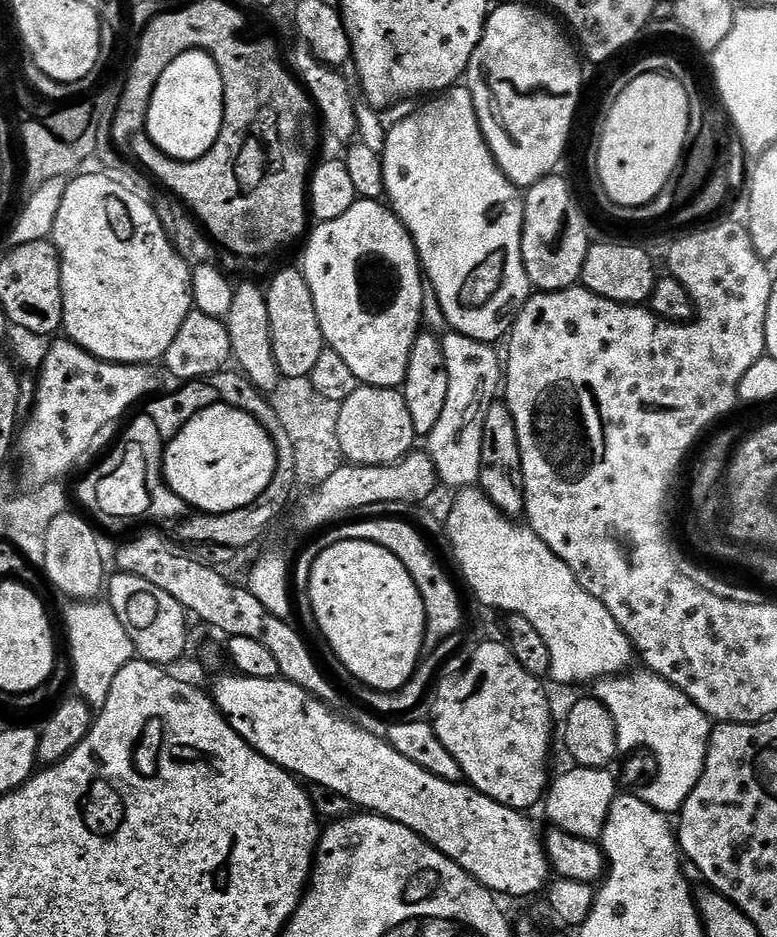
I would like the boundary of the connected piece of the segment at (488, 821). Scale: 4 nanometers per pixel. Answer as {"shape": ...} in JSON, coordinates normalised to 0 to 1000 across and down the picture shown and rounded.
{"shape":[[[297,720],[281,723],[278,731],[272,731],[270,742],[293,774],[344,811],[367,820],[398,838],[408,837],[409,840],[459,858],[463,861],[459,863],[470,868],[494,871],[523,882],[557,905],[562,905],[570,914],[579,916],[591,926],[600,928],[600,933],[605,933],[634,954],[645,957],[685,956],[689,952],[699,953],[704,949],[708,942],[708,923],[705,912],[700,909],[700,898],[696,889],[690,889],[689,882],[674,872],[678,870],[673,866],[636,856],[601,835],[586,837],[559,830],[559,826],[543,822],[543,818],[533,818],[528,809],[517,809],[517,805],[512,805],[512,800],[507,800],[507,796],[502,796],[493,784],[483,785],[481,782],[441,768],[422,752],[405,747],[398,739],[389,736],[382,730],[375,730],[372,726]]]}

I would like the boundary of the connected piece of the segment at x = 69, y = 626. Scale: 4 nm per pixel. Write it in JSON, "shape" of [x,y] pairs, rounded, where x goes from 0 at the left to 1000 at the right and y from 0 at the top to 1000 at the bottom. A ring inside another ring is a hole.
{"shape":[[[122,640],[95,642],[86,647],[82,666],[93,702],[97,740],[112,748],[115,755],[127,756],[140,745],[142,733],[152,716],[174,703],[174,692],[143,645]]]}

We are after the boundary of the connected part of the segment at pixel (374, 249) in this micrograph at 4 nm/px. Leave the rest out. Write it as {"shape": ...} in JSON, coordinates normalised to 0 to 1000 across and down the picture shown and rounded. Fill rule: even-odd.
{"shape":[[[459,212],[458,218],[450,220],[450,224],[445,224],[445,228],[440,228],[440,233],[408,238],[400,244],[391,263],[389,289],[394,301],[399,305],[399,314],[404,318],[404,331],[409,331],[409,344],[414,348],[418,368],[429,371],[450,390],[450,395],[456,395],[456,399],[463,404],[465,411],[476,414],[514,415],[523,403],[523,395],[528,386],[528,374],[533,369],[535,360],[542,358],[543,354],[541,336],[546,333],[546,312],[548,316],[548,299],[543,293],[541,273],[535,269],[535,259],[532,258],[530,251],[525,249],[523,241],[510,232],[510,227],[498,217],[488,213]]]}

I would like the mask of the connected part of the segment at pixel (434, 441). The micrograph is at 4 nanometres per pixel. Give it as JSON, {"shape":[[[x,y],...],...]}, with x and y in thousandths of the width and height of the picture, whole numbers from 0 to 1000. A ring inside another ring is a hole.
{"shape":[[[583,353],[574,356],[568,360],[568,367],[574,380],[574,399],[579,399],[579,417],[574,420],[574,433],[569,436],[569,446],[564,446],[564,455],[548,466],[548,481],[559,493],[565,515],[591,523],[618,514],[620,450],[625,450],[625,438],[640,430],[646,414],[646,384],[634,368]]]}

